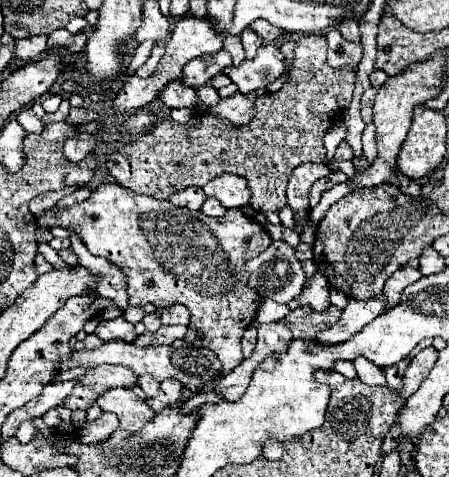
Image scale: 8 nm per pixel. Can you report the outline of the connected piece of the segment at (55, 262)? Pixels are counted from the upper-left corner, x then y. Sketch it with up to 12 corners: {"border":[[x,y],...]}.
{"border":[[39,244],[41,254],[53,268],[71,268],[49,244]]}

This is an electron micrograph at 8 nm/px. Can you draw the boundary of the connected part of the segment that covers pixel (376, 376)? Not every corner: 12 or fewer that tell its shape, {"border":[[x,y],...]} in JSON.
{"border":[[365,356],[355,358],[357,376],[371,386],[383,386],[383,370]]}

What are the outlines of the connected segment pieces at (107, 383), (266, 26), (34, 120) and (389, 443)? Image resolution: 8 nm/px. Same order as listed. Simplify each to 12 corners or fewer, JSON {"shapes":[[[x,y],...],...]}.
{"shapes":[[[125,366],[89,368],[63,406],[87,410],[111,388],[131,388]],[[263,20],[253,22],[249,28],[265,42],[273,40],[283,30]],[[31,108],[21,110],[17,122],[25,132],[39,134],[43,120]],[[393,426],[383,440],[383,456],[397,448],[399,430]]]}

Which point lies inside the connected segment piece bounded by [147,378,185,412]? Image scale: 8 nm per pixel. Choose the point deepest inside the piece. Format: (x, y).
(170, 389)

